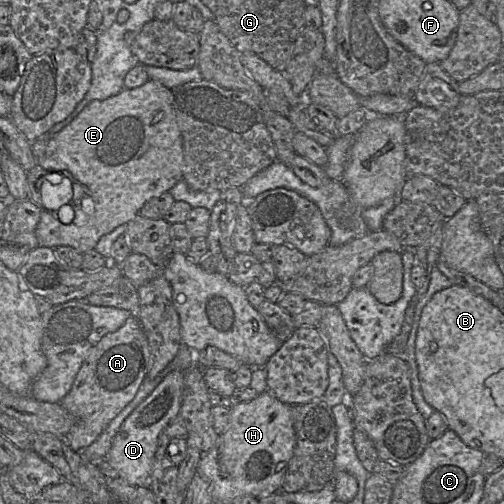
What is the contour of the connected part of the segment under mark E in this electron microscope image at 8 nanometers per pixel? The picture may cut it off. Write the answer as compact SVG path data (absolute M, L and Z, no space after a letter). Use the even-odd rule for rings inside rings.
M149 79L140 87L124 88L107 99L91 101L67 126L49 137L44 155L37 158L37 163L43 169L61 172L71 179L75 190L71 199L74 209L71 223L61 223L56 211L41 207L40 220L35 230L39 246L52 249L69 246L81 254L93 250L103 235L133 220L147 201L159 197L182 180L183 160L183 139L173 109L171 89ZM85 193L94 202L92 215L87 215L82 210L80 196Z

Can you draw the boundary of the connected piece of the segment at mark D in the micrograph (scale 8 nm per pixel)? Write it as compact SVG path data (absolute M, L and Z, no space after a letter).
M185 372L168 373L153 392L145 398L125 419L113 438L111 448L106 455L108 464L118 476L127 483L139 487L148 486L151 477L157 442L168 423L180 414L184 391Z

